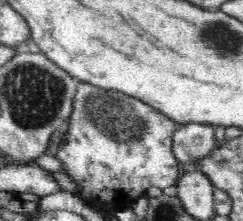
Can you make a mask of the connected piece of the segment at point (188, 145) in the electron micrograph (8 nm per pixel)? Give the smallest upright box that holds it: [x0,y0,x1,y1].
[171,124,215,168]

